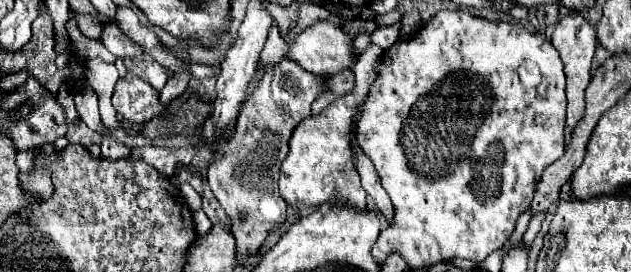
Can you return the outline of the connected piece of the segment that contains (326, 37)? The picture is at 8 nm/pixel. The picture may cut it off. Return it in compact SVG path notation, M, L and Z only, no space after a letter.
M319 19L315 23L311 23L307 29L303 29L301 33L297 33L295 37L291 37L287 57L315 75L325 75L325 73L335 75L337 71L349 69L353 65L351 43L353 41L343 33L343 29L339 25L335 25L333 21Z

